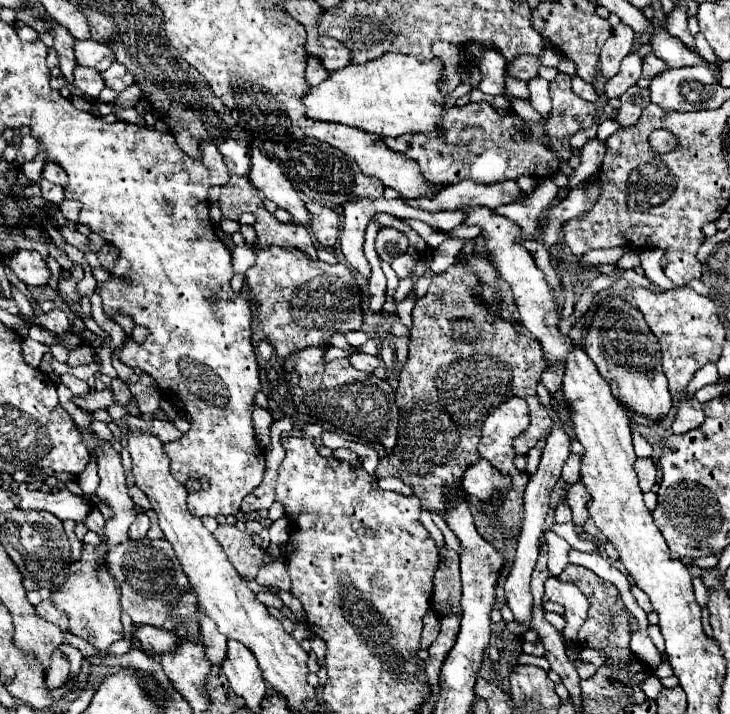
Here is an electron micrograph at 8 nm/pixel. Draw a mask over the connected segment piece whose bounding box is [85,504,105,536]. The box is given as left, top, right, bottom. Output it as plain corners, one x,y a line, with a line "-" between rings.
93,504
93,508
91,508
91,512
89,512
89,516
87,516
87,520
85,520
85,526
89,528
89,530
93,530
93,532
97,532
99,536
101,536
101,526
103,526
103,514
99,512
99,508

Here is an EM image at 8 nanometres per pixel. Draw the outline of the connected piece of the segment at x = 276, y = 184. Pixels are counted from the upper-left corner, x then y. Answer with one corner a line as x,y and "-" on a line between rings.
251,146
249,178
253,186
265,194
265,198
273,200
279,208
287,210
293,222
303,226
311,224
313,216
305,208
305,202
301,200
301,194
295,190
293,182
285,176
283,166
277,164
273,156
263,154
257,146

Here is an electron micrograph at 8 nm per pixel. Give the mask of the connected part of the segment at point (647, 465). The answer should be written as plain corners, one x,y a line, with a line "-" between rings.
637,458
635,462
635,472
639,476
639,488
643,492
649,492
653,484
657,482
657,466
653,458

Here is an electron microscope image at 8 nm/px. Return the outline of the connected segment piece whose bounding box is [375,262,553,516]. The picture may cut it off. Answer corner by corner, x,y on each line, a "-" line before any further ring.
453,264
453,270
445,270
431,276
431,286
423,298
415,302
412,310
411,340
409,340
409,356
407,364
399,374
399,386
395,392
399,414
399,430
397,444
389,456
381,458
377,464
377,478
395,476
403,484
407,484
413,494
421,500
423,510
437,512
439,516
447,514
447,504
455,504
457,500
465,500
465,492
461,488
461,478
465,470
479,460
477,442
481,438
481,426
487,414
493,412
507,398
519,396
527,402
531,410
531,424
513,440
516,455
526,455
531,446
537,444
539,438
551,434
553,418
541,406
537,396
537,384
547,364
541,352
541,346
533,336
521,334
515,330
515,324
491,314
491,310
483,304
475,292
481,288
479,276
461,264

